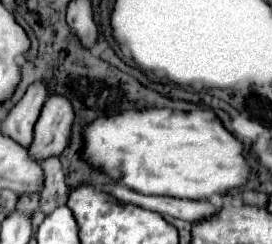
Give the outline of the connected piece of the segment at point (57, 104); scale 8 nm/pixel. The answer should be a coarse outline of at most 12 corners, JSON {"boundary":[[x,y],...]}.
{"boundary":[[49,96],[29,148],[33,160],[59,156],[69,146],[75,112]]}

